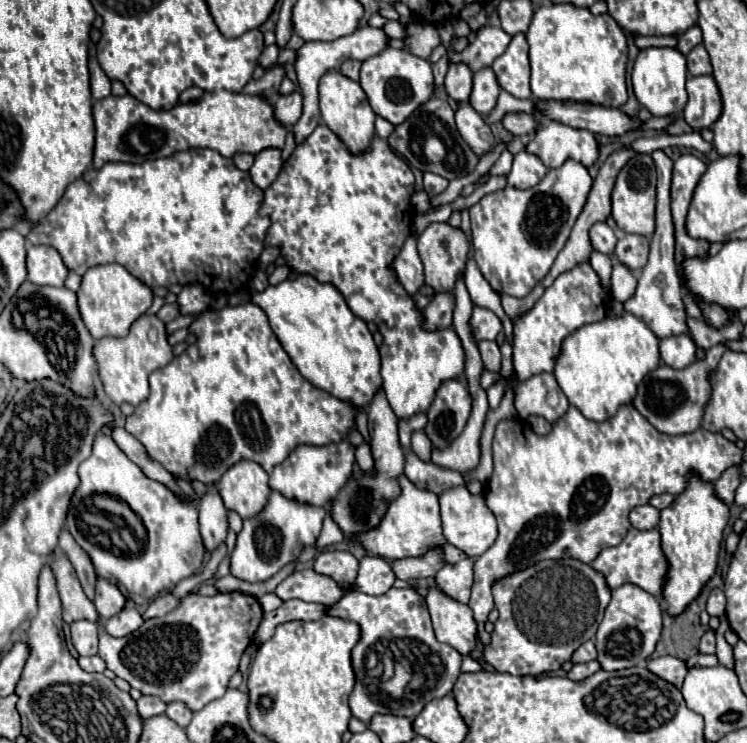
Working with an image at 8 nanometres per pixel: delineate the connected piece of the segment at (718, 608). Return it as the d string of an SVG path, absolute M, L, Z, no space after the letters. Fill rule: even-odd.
M723 589L711 591L709 601L707 601L707 611L709 611L709 615L715 615L715 617L725 615L725 593L723 593Z

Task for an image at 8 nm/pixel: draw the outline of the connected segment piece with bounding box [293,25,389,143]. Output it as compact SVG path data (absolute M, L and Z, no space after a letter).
M361 27L357 29L355 33L347 35L347 37L339 37L335 41L311 41L311 43L305 43L297 55L297 63L295 63L295 69L297 69L297 79L299 79L299 85L301 85L301 93L303 93L303 115L301 119L293 125L293 135L295 135L295 143L303 143L311 133L313 129L319 125L319 103L317 103L317 83L321 79L321 75L331 69L331 67L341 67L343 61L347 59L357 59L357 61L365 61L373 55L379 55L385 47L389 47L389 37L383 29L377 29L377 27Z

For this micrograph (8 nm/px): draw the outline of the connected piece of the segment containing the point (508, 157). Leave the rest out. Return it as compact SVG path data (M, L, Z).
M503 151L501 157L497 159L497 163L491 167L491 175L509 175L513 163L513 155L509 151Z

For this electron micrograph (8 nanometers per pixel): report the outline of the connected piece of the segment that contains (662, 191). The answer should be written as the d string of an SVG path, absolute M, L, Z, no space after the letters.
M655 151L653 161L657 165L657 175L659 175L659 183L657 183L657 229L655 229L655 235L651 239L649 263L643 267L643 271L639 275L637 291L635 291L633 299L623 303L623 307L627 313L633 313L635 317L643 319L653 329L653 333L663 339L663 337L685 333L689 329L685 323L685 319L687 319L685 307L681 301L681 281L677 277L677 269L675 269L675 261L673 261L675 239L673 239L673 221L671 221L671 209L669 209L669 203L671 203L669 187L671 187L673 161L663 151Z

